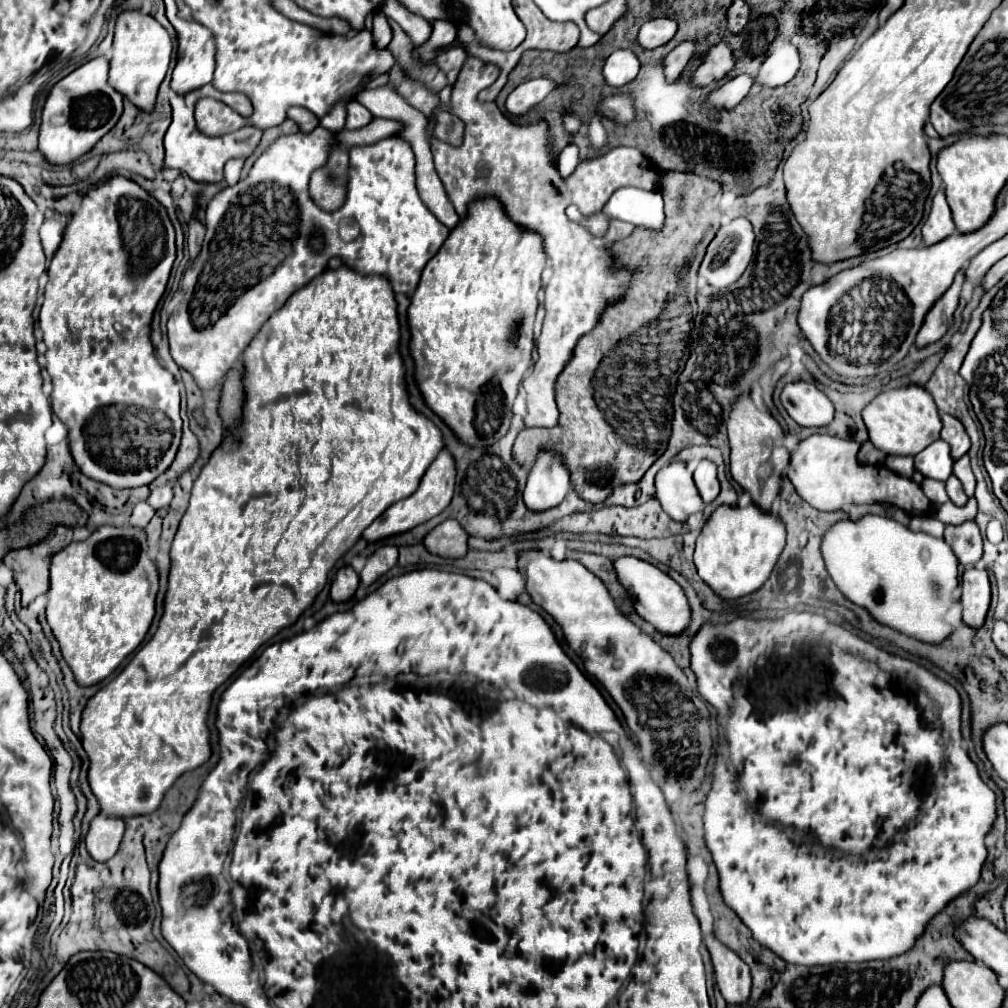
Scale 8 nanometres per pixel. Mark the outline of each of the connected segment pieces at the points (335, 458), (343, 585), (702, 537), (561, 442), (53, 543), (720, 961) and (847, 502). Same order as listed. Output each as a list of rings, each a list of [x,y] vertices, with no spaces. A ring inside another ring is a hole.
[[[343,265],[339,269],[323,271],[321,275],[311,279],[307,285],[297,289],[285,301],[285,305],[281,309],[277,309],[263,323],[261,331],[251,339],[247,351],[243,351],[241,361],[243,361],[245,373],[247,373],[245,375],[245,397],[247,399],[245,399],[243,421],[241,421],[239,433],[223,439],[223,443],[213,451],[209,463],[201,469],[201,475],[197,477],[197,481],[193,485],[189,507],[181,519],[179,531],[171,545],[171,583],[167,587],[163,617],[159,621],[159,627],[157,627],[153,639],[147,645],[143,645],[139,649],[139,653],[125,665],[125,669],[113,681],[109,681],[103,689],[99,689],[87,701],[87,707],[83,709],[81,743],[89,757],[87,779],[89,779],[89,787],[91,787],[93,795],[99,801],[103,815],[115,817],[115,819],[129,819],[129,817],[153,813],[161,805],[165,793],[173,787],[173,783],[183,773],[197,769],[199,765],[203,765],[209,759],[209,755],[211,755],[209,729],[205,723],[207,723],[207,713],[209,713],[213,691],[217,687],[221,687],[247,659],[251,659],[253,653],[263,643],[267,643],[271,637],[275,637],[283,627],[293,625],[297,621],[297,617],[315,601],[317,593],[325,587],[327,573],[331,571],[331,567],[337,563],[337,559],[345,551],[349,551],[357,543],[361,533],[367,541],[377,541],[383,537],[405,533],[405,531],[429,521],[431,517],[439,515],[451,503],[453,493],[455,493],[453,455],[449,455],[449,451],[443,449],[441,429],[429,417],[419,413],[409,401],[409,391],[407,391],[407,383],[405,383],[405,363],[399,353],[399,341],[401,341],[401,331],[399,331],[399,317],[397,317],[397,301],[395,301],[393,287],[387,283],[385,275],[363,277],[363,275],[355,273],[351,267]]]
[[[345,565],[337,571],[333,583],[331,583],[331,599],[333,601],[345,601],[349,599],[359,587],[359,575],[351,565]]]
[[[749,503],[747,507],[719,505],[697,537],[695,567],[699,577],[723,599],[737,599],[757,591],[775,567],[785,547],[785,525],[771,511]]]
[[[659,171],[657,175],[659,191],[665,199],[665,223],[661,231],[637,227],[631,237],[625,241],[613,243],[613,255],[619,263],[635,269],[633,285],[627,295],[611,305],[607,313],[601,317],[601,323],[575,347],[573,359],[559,375],[557,381],[557,407],[559,407],[559,423],[553,429],[523,429],[513,446],[513,459],[523,465],[533,465],[539,449],[555,449],[563,455],[575,491],[591,501],[605,501],[617,485],[637,483],[645,471],[663,455],[665,451],[665,425],[667,425],[667,441],[671,435],[671,419],[673,419],[673,393],[677,387],[677,377],[681,367],[687,361],[687,339],[691,331],[691,321],[697,313],[695,293],[697,293],[697,269],[705,255],[707,245],[715,237],[719,229],[719,199],[721,185],[709,179],[701,179],[691,173],[677,171]]]
[[[57,525],[47,539],[37,545],[11,551],[11,569],[15,573],[17,585],[21,589],[25,605],[29,605],[35,597],[45,595],[49,591],[49,565],[51,557],[65,549],[73,539],[73,531],[65,525]]]
[[[713,935],[705,939],[715,967],[717,987],[729,1005],[743,1005],[751,995],[751,973],[745,961],[739,959],[729,947],[717,941]]]
[[[811,435],[799,443],[799,449],[791,453],[789,479],[797,493],[819,511],[839,511],[851,505],[889,503],[903,509],[909,515],[925,515],[931,511],[929,497],[921,491],[921,485],[909,477],[903,477],[885,465],[863,465],[857,461],[859,443],[855,439],[839,439],[829,435]]]

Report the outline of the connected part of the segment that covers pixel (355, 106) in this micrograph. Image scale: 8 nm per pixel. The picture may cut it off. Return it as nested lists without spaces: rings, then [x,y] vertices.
[[[353,99],[353,103],[347,103],[347,123],[345,129],[359,129],[365,127],[369,121],[373,119],[373,115],[359,103]]]

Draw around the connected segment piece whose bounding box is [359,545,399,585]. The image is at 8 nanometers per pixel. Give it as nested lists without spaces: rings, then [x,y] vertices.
[[[383,545],[379,547],[373,555],[367,557],[367,563],[363,567],[361,575],[361,583],[363,585],[371,585],[373,581],[377,581],[383,573],[387,573],[395,563],[397,563],[397,545]]]

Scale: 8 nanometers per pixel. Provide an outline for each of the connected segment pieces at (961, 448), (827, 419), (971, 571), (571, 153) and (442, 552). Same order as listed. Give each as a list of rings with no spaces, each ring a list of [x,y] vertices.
[[[941,415],[943,429],[941,429],[941,439],[951,445],[951,455],[953,459],[959,459],[965,455],[971,447],[971,439],[959,419],[953,419],[953,415]]]
[[[809,381],[787,383],[781,393],[781,403],[787,413],[803,427],[823,427],[833,421],[833,401]]]
[[[965,567],[961,577],[961,603],[963,603],[963,621],[971,627],[979,627],[985,621],[989,609],[989,577],[985,569]]]
[[[569,143],[561,155],[559,155],[559,163],[557,163],[557,169],[561,173],[561,177],[567,177],[569,173],[573,173],[573,169],[577,167],[579,163],[579,147],[575,143]]]
[[[447,519],[425,535],[423,545],[429,553],[445,559],[457,559],[467,553],[467,533],[457,519]]]

